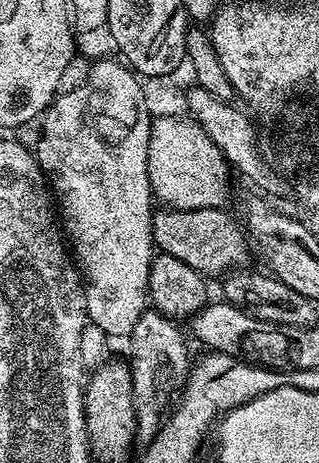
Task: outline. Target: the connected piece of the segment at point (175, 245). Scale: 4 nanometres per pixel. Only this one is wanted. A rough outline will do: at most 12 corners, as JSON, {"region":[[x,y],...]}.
{"region":[[163,207],[159,253],[208,279],[248,264],[249,238],[226,208]]}

